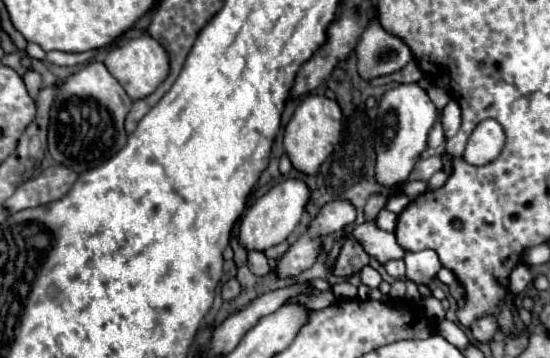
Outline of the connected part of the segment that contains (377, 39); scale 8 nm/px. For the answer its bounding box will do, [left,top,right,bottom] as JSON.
[356,22,412,80]

